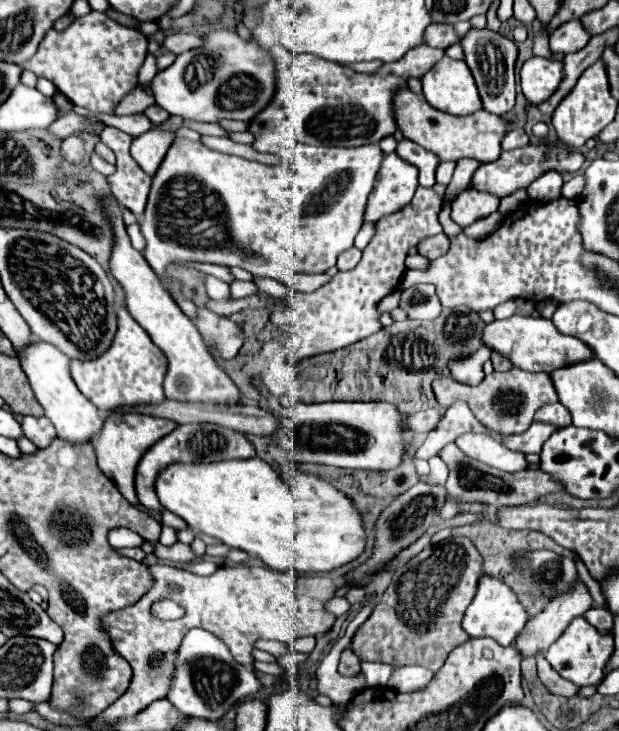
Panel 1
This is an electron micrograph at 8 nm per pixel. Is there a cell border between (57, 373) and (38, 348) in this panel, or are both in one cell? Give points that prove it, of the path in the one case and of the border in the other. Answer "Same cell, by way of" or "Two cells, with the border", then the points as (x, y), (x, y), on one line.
Same cell, by way of (41, 364)

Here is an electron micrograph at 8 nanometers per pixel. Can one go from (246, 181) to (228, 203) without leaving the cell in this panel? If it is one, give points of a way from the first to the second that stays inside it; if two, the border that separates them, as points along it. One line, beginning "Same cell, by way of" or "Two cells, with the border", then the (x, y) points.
Same cell, by way of (234, 191)

